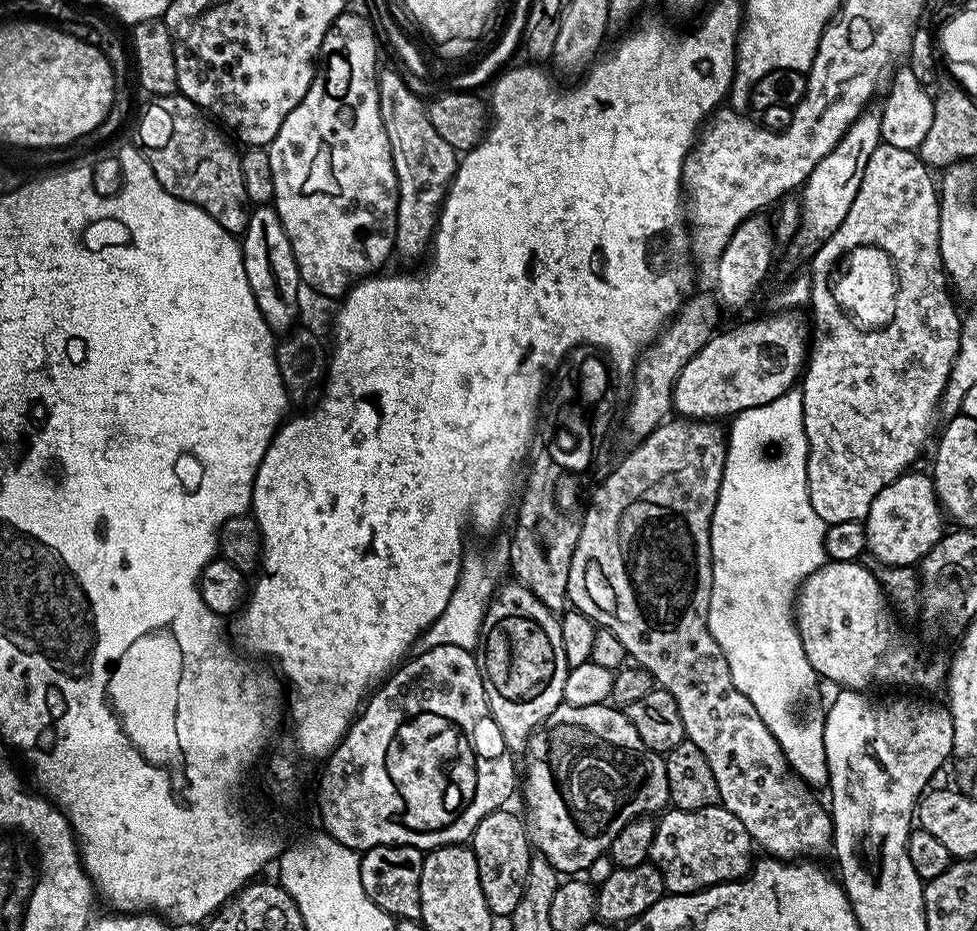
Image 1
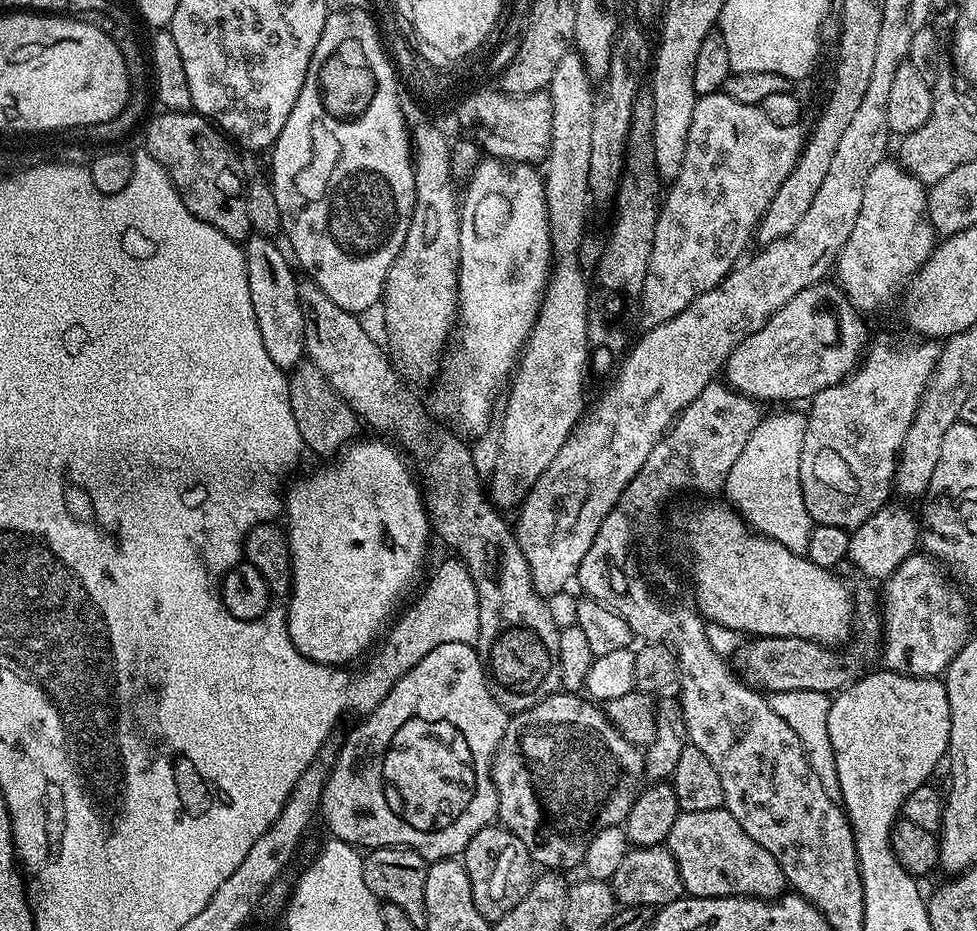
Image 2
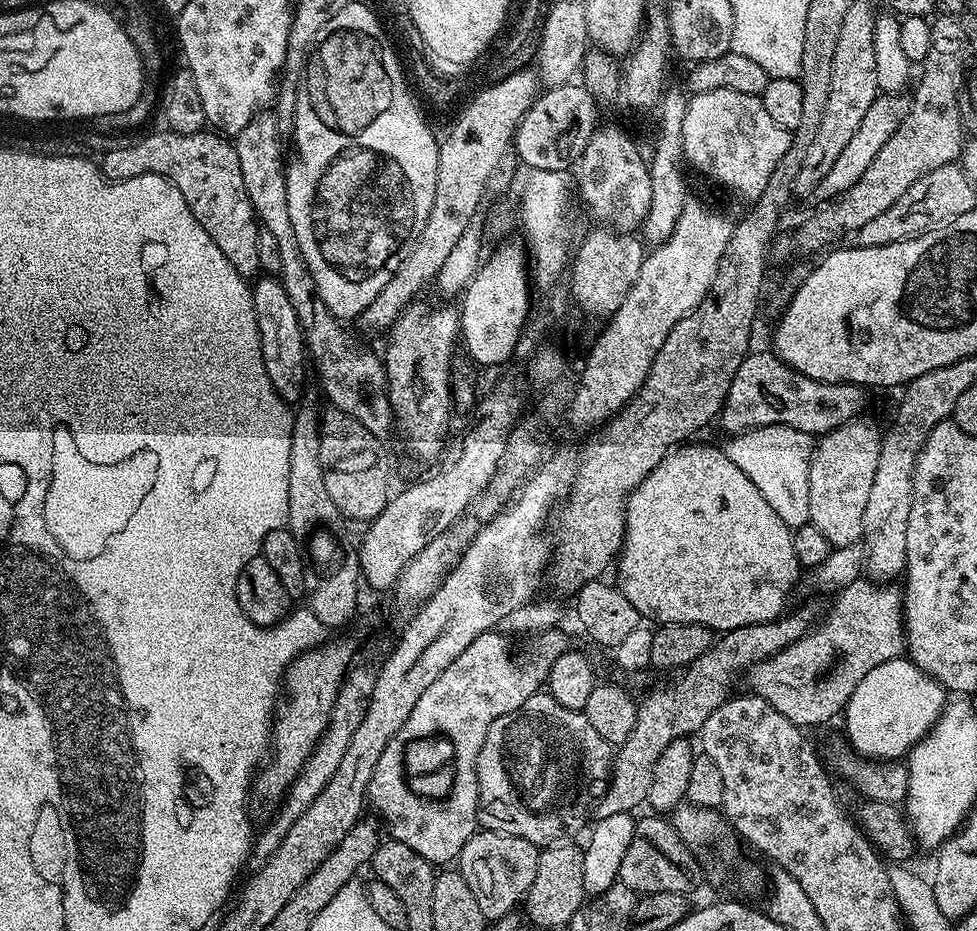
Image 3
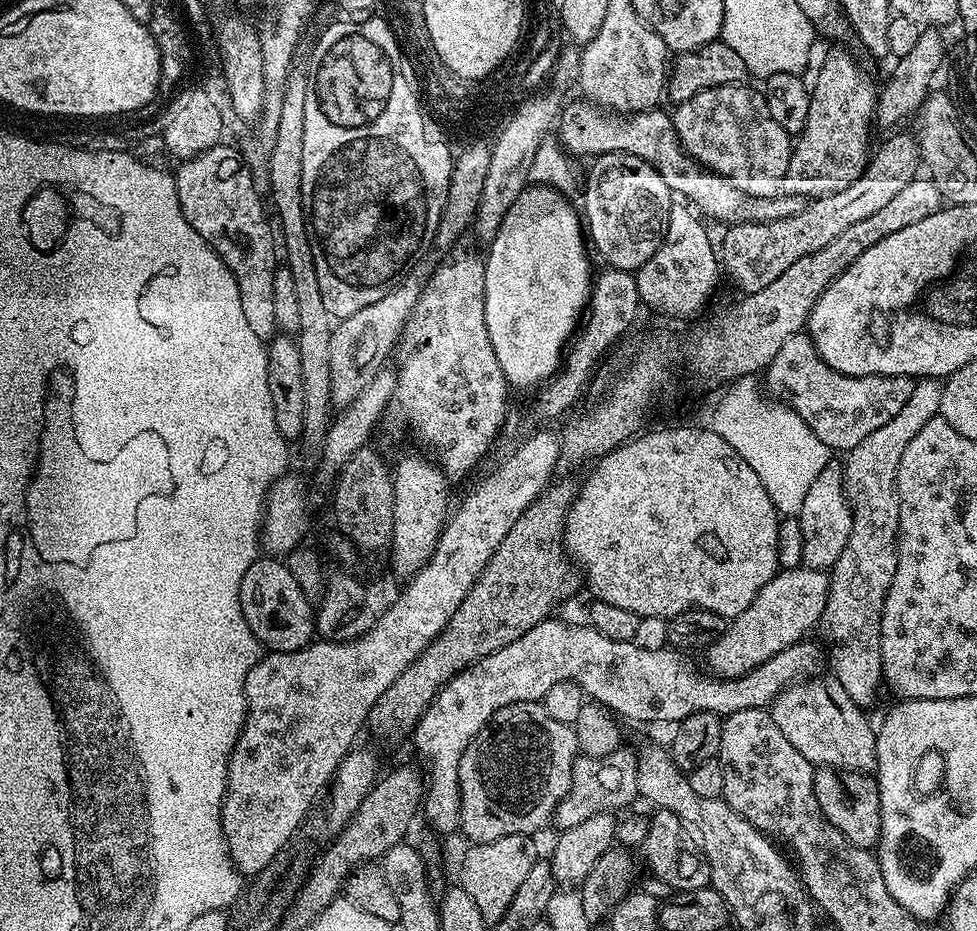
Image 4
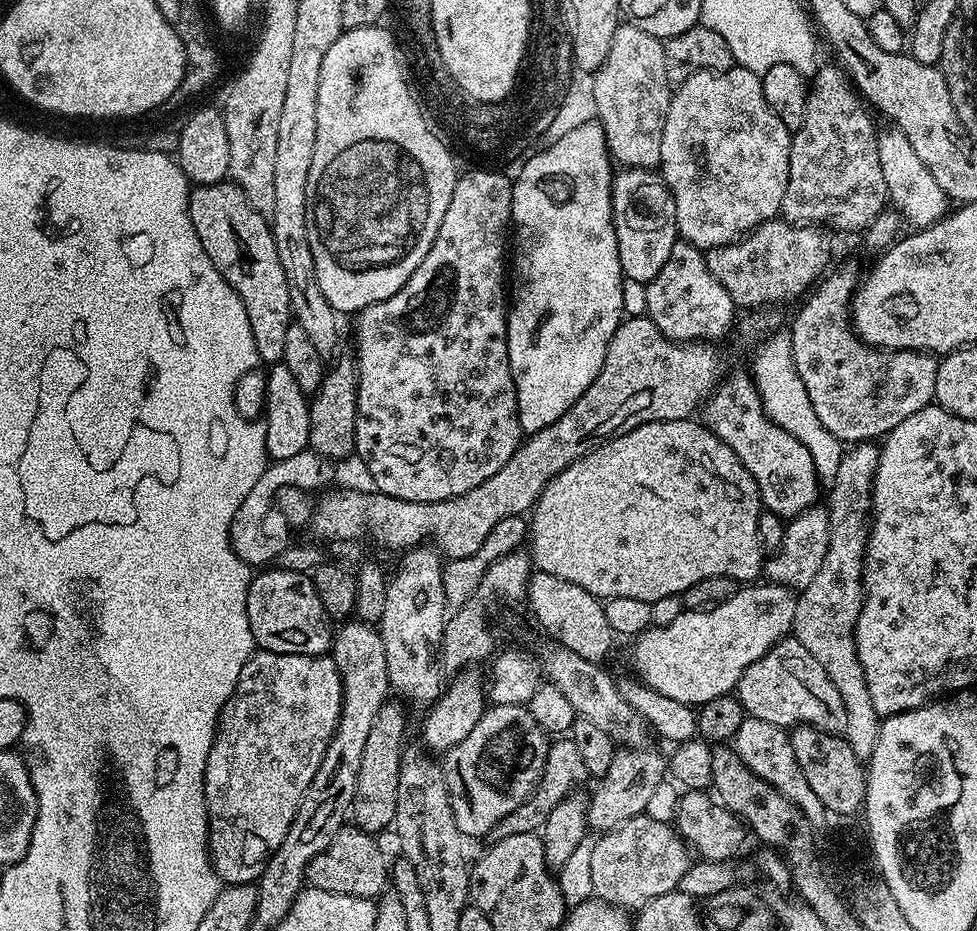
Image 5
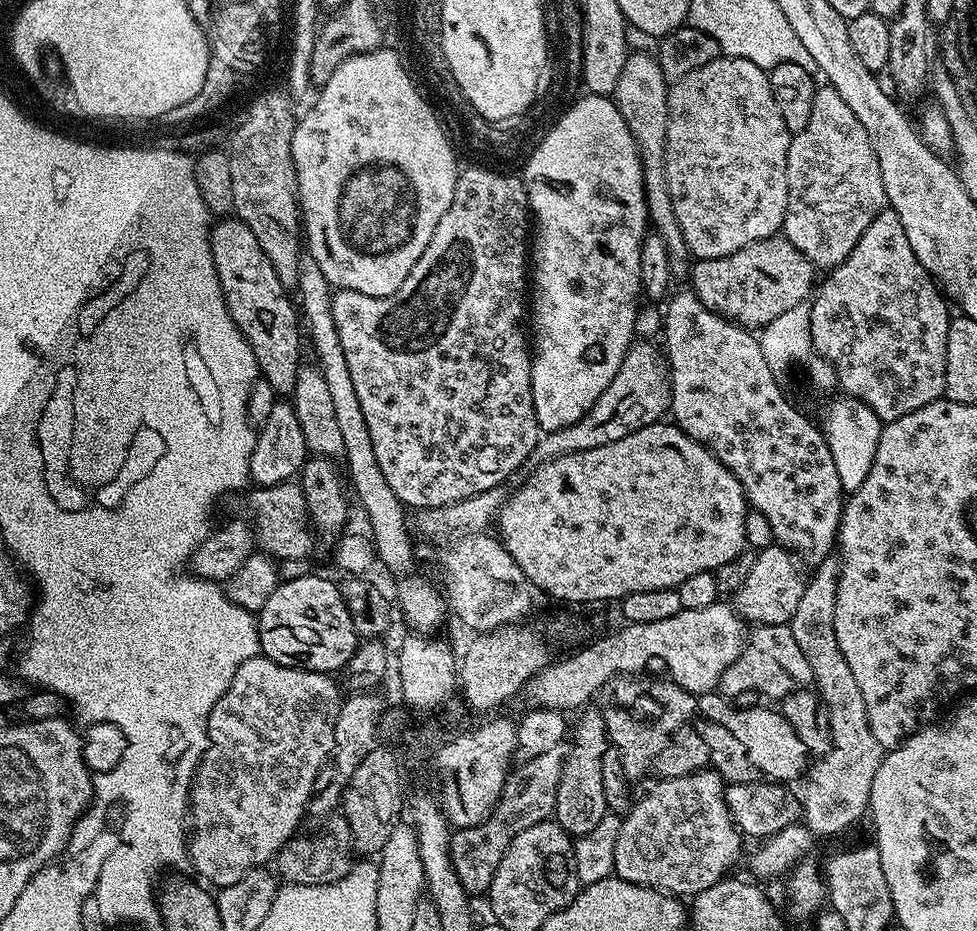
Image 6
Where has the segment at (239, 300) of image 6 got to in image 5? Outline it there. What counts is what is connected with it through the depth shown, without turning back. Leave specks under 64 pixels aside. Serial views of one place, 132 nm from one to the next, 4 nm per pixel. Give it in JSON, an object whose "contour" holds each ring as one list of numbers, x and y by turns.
{"contour":[[234,182,193,187,188,193,188,213,202,250,206,250,218,274,222,274,238,298,242,298,242,306,246,306,246,318,250,318,254,346,258,346,261,361,268,366,283,361,286,330,294,322,294,317,290,290,286,290,286,274,282,274,272,226,265,213,254,210,246,194,242,194]]}

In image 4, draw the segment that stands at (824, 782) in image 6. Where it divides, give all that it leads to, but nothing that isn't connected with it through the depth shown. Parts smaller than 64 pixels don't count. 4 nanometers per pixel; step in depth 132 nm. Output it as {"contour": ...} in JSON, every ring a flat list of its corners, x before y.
{"contour":[[920,378,913,383,910,399,902,410,866,434,858,446,847,449,842,463,844,493,852,511,850,536,838,562,830,569,828,597,820,614,818,632,828,643,828,664,831,675,850,694,858,707,865,710,876,700,876,687,884,679,880,653,880,619,894,570,898,566,896,531,900,517,900,503,896,493,898,462,910,444,910,438,934,419,942,402,943,383,936,378]]}

